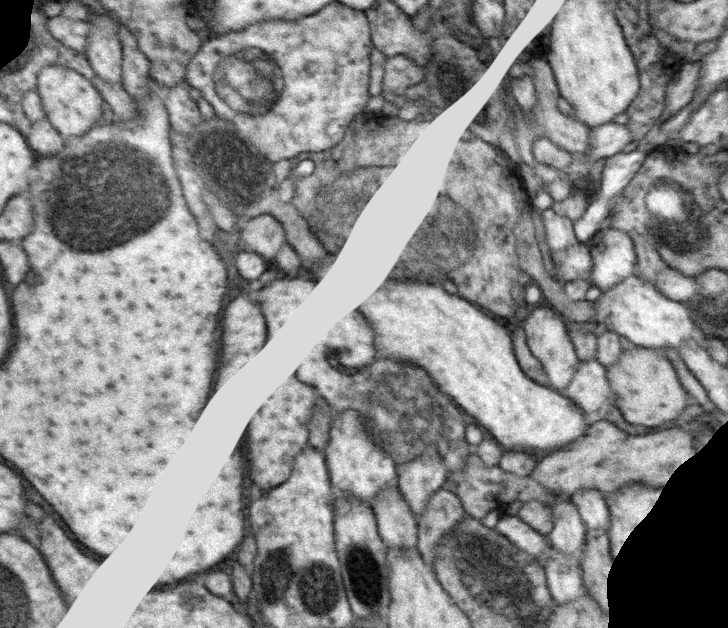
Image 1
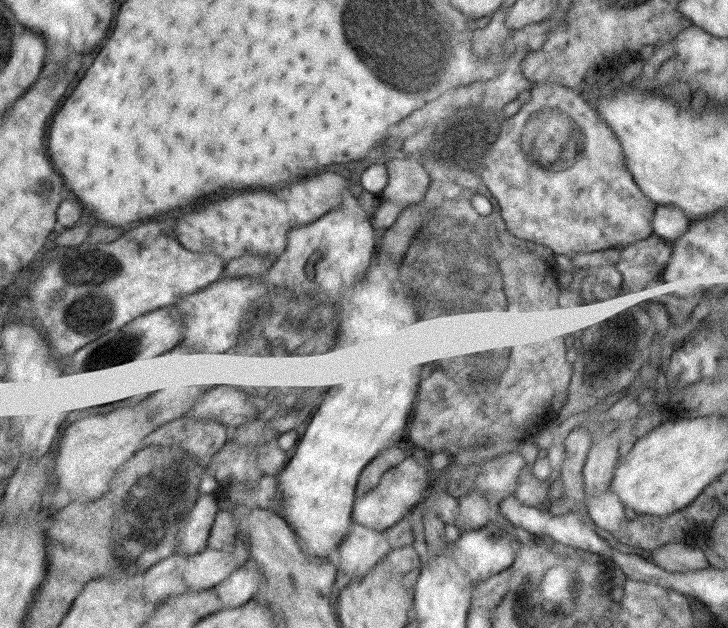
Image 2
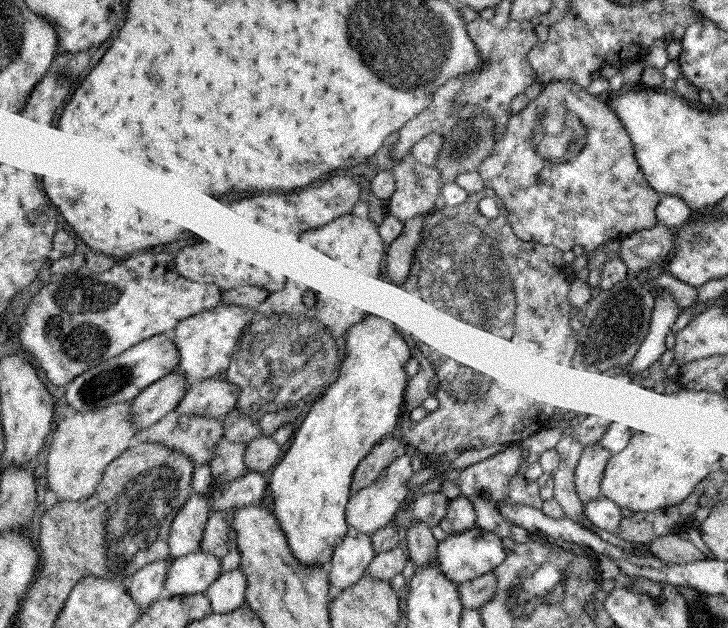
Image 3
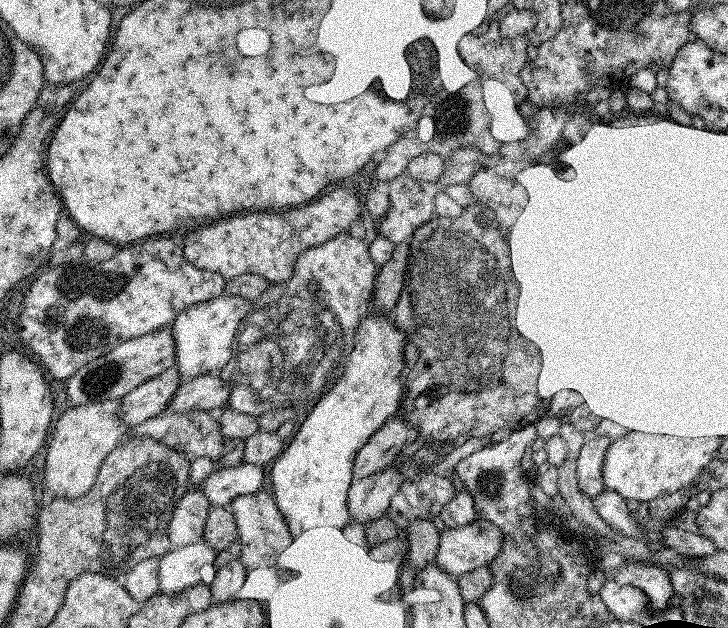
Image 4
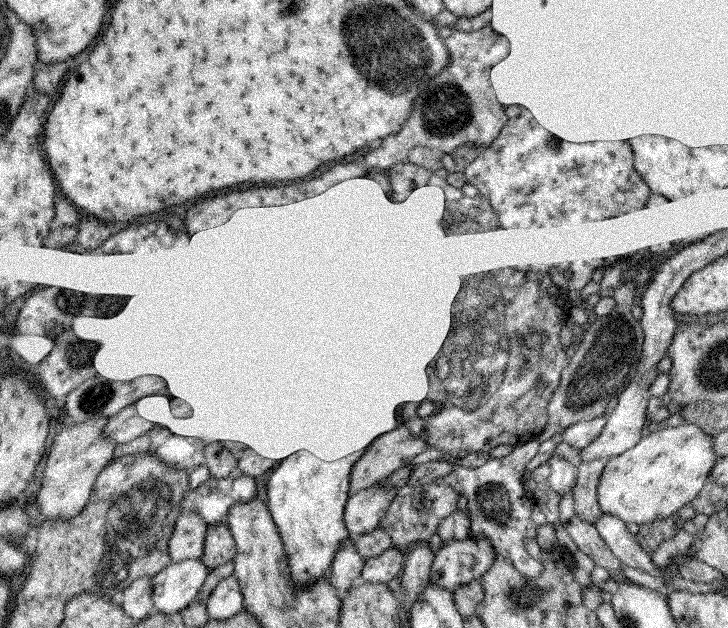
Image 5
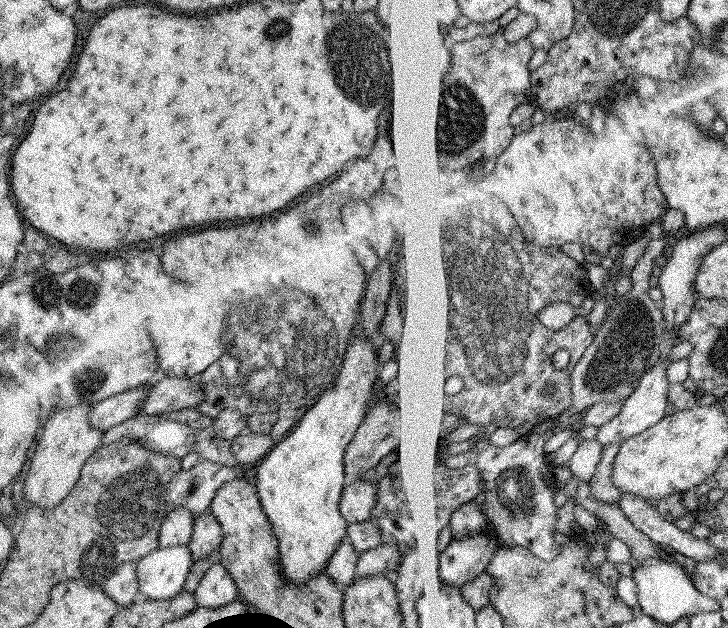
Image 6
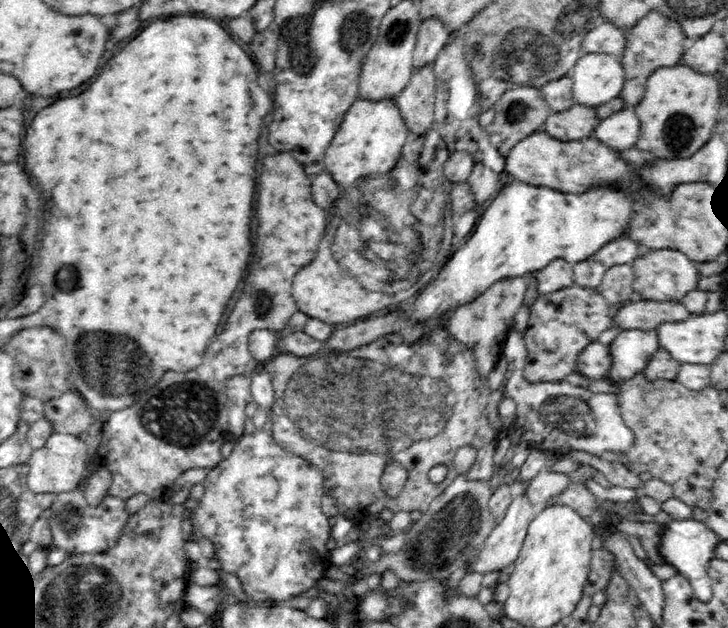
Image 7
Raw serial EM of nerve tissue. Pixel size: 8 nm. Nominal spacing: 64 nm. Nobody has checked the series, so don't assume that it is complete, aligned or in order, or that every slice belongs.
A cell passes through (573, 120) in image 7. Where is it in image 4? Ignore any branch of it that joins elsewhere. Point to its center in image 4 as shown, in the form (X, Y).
(222, 531)

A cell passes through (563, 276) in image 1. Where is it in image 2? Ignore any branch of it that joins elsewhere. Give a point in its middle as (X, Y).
(475, 511)

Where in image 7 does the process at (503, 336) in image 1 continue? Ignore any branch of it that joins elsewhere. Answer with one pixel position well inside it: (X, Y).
(525, 229)

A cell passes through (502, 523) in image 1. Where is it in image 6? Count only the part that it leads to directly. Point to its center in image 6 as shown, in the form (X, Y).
(179, 530)

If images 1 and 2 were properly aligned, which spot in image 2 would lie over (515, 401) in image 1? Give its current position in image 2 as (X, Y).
(331, 471)

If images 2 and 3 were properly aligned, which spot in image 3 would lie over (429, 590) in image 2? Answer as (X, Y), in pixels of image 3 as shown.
(422, 589)

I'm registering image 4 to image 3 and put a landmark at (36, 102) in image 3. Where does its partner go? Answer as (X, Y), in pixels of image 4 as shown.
(27, 127)

